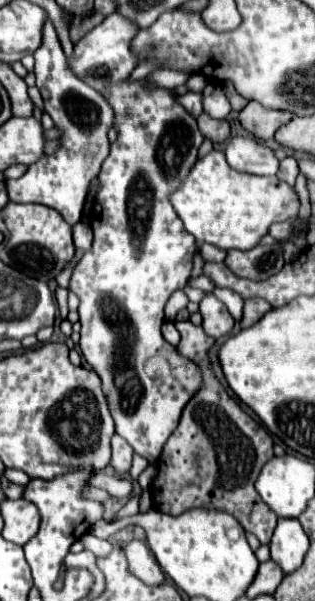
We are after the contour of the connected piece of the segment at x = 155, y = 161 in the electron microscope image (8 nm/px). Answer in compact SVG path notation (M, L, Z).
M121 81L111 85L103 97L115 111L115 129L119 131L119 139L111 145L111 153L99 173L101 189L95 197L91 217L93 245L77 263L69 281L69 291L79 297L81 353L103 381L103 393L115 419L117 433L127 439L135 453L145 457L149 463L155 463L165 441L175 431L183 407L203 385L199 365L183 359L183 355L179 355L177 349L161 335L165 303L173 291L187 285L191 277L191 259L197 251L197 241L185 231L177 211L171 207L169 195L179 189L187 171L195 165L203 135L195 117L191 117L175 101L175 93L169 89L147 89L143 81Z

